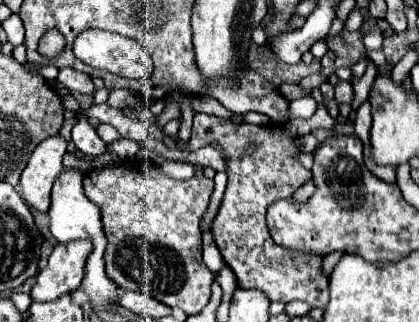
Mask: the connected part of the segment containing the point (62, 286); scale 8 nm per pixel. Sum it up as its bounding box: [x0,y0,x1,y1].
[32,240,92,302]

